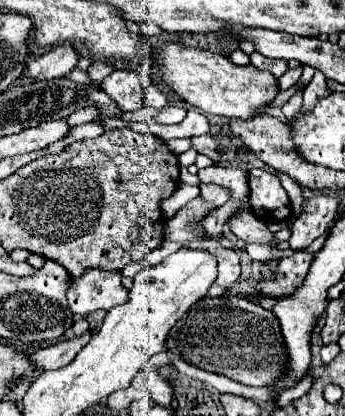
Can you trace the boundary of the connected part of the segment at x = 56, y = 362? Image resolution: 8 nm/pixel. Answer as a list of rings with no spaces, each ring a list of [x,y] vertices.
[[[86,332],[80,338],[66,340],[66,342],[58,342],[54,346],[50,346],[50,348],[38,350],[28,360],[32,360],[32,364],[36,364],[38,372],[56,370],[56,368],[62,368],[64,364],[72,362],[72,358],[76,356],[76,352],[80,352],[80,348],[84,348],[88,344],[88,340],[90,340],[90,334]]]

